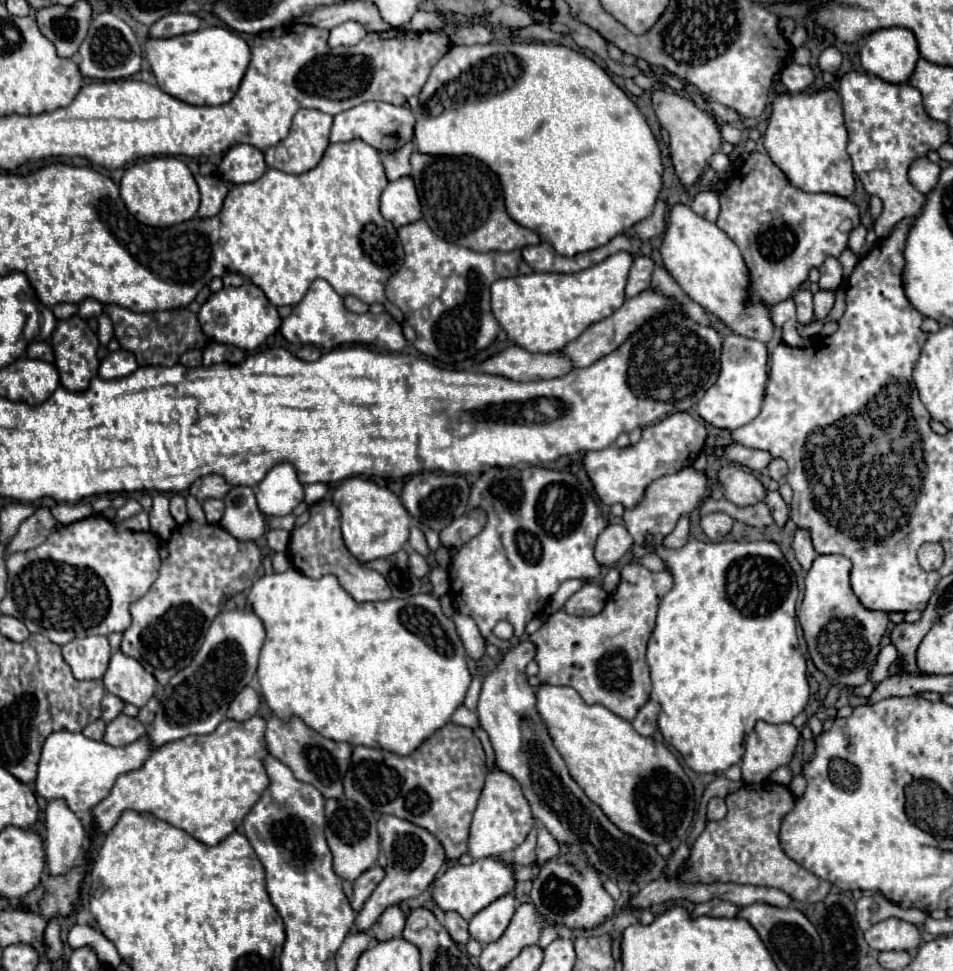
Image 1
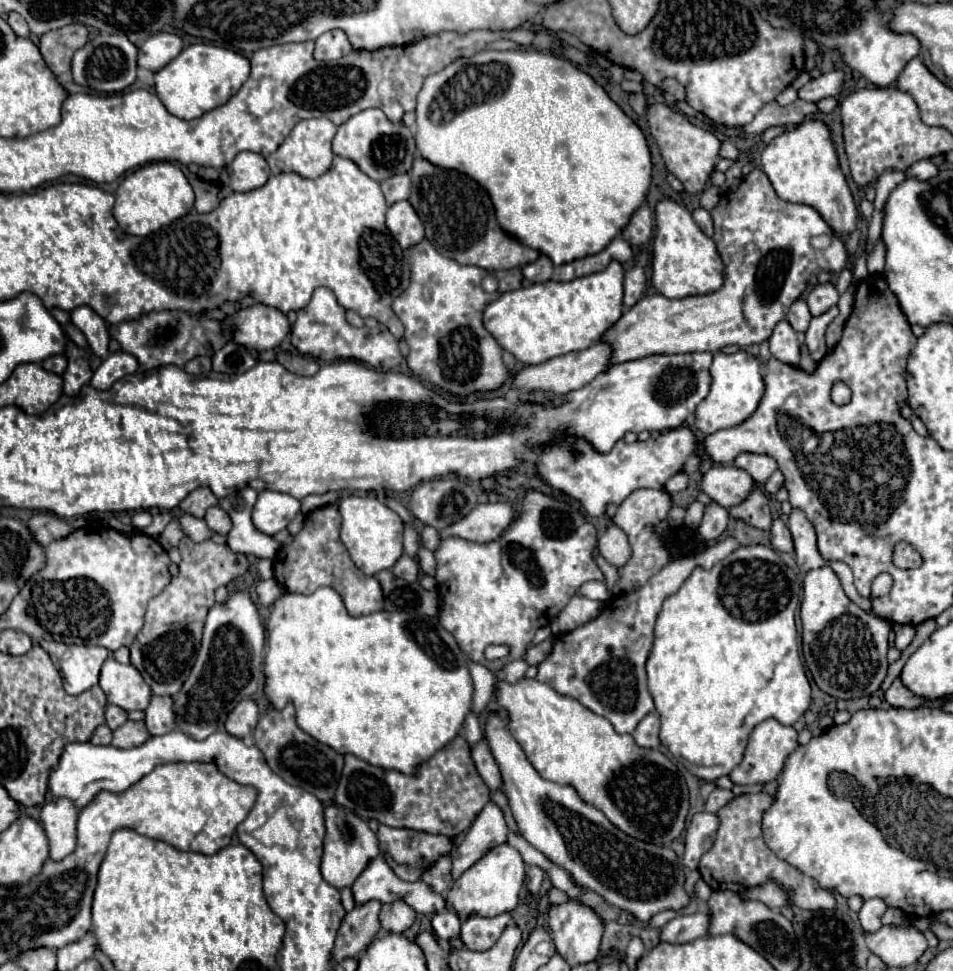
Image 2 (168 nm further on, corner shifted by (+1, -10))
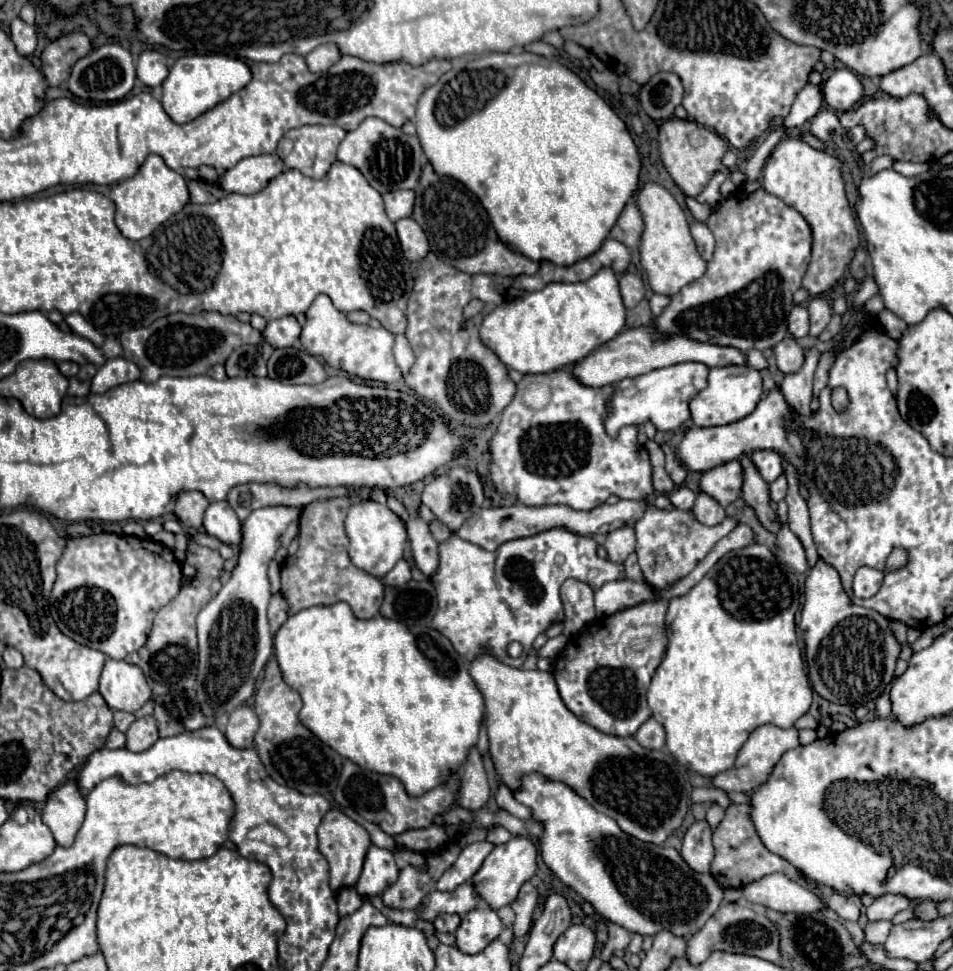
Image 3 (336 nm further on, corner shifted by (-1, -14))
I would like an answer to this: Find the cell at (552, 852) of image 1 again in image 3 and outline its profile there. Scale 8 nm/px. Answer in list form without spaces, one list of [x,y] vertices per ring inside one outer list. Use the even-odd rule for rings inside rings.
[[[529,882],[523,884],[523,888],[519,890],[519,896],[511,904],[511,908],[515,912],[515,922],[511,926],[513,938],[521,940],[529,934],[529,928],[531,928],[531,916],[533,916],[533,910],[537,908],[537,888]]]

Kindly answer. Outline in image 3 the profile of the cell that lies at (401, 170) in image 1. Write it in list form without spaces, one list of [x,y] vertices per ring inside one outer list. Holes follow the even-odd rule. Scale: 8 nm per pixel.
[[[399,190],[399,192],[387,192],[383,194],[385,210],[387,216],[397,222],[401,218],[407,218],[413,214],[413,202],[415,202],[415,192],[413,190]]]

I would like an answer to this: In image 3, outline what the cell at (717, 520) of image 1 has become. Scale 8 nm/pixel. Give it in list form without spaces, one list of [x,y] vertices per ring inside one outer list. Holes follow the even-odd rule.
[[[699,492],[693,504],[693,514],[701,524],[715,526],[725,518],[725,508],[717,500],[713,500],[709,494]]]

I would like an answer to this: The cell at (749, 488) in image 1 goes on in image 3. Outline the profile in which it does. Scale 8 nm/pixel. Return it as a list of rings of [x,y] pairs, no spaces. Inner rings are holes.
[[[739,460],[725,462],[721,466],[715,466],[701,476],[701,490],[707,492],[711,498],[719,500],[719,504],[727,506],[741,494],[743,486],[743,468]]]

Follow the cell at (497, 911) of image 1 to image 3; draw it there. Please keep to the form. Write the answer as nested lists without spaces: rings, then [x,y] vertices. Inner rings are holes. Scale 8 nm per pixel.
[[[481,906],[471,912],[467,912],[455,932],[457,948],[465,954],[477,954],[481,952],[491,940],[499,936],[503,930],[503,924],[495,910]]]

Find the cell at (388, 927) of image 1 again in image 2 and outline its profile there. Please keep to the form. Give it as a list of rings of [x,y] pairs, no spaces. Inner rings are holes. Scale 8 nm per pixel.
[[[397,900],[393,904],[383,904],[379,920],[383,930],[393,934],[403,934],[415,922],[415,912],[405,902]]]

